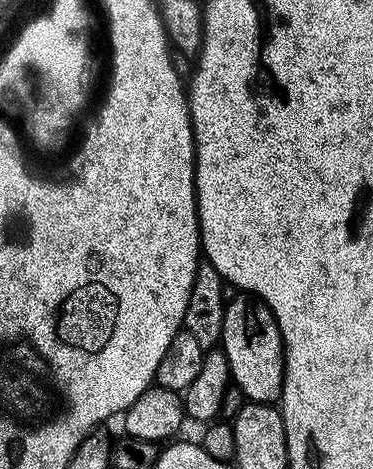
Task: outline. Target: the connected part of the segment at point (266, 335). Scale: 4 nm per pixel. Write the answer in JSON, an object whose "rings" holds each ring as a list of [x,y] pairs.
{"rings":[[[239,294],[235,301],[228,303],[223,323],[221,349],[228,358],[231,380],[234,387],[240,388],[248,401],[256,404],[274,405],[283,395],[283,377],[285,375],[285,353],[283,335],[275,315],[267,309],[266,304],[257,296]]]}

